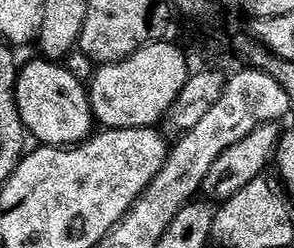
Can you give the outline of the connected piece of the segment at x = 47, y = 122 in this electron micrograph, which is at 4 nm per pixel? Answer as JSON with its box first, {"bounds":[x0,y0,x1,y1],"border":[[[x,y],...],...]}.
{"bounds":[16,57,94,148],"border":[[[36,57],[33,63],[19,68],[16,77],[16,104],[18,113],[24,122],[25,132],[32,135],[41,144],[49,147],[69,148],[79,145],[89,138],[94,131],[94,116],[92,114],[92,101],[85,84],[80,83],[59,62],[49,61],[43,57]]]}

